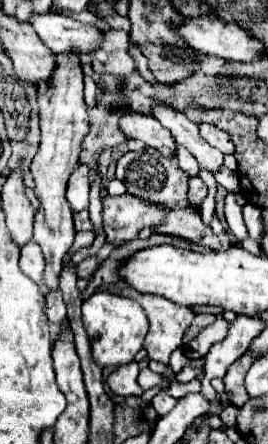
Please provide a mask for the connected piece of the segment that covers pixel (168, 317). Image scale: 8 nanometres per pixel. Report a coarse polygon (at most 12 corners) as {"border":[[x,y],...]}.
{"border":[[127,283],[101,291],[131,297],[149,319],[143,347],[149,359],[169,363],[195,313],[145,295]]}

